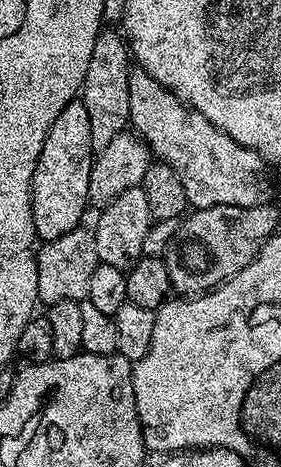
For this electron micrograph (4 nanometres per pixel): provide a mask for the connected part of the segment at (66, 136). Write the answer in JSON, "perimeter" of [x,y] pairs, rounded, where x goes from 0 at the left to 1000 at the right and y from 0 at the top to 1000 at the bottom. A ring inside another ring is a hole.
{"perimeter":[[[274,212],[221,229],[221,246],[192,255],[135,358],[121,358],[114,385],[114,458],[132,510],[146,518],[189,516],[249,495],[288,488],[299,445],[317,445],[320,366],[335,330],[320,298],[320,246],[306,246],[295,214]]]}

